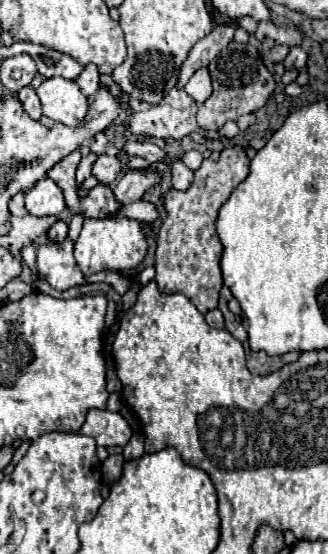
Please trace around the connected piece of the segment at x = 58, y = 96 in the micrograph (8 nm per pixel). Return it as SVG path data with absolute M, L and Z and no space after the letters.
M64 77L46 79L36 93L42 101L42 113L68 127L78 127L88 113L88 97L74 81Z

